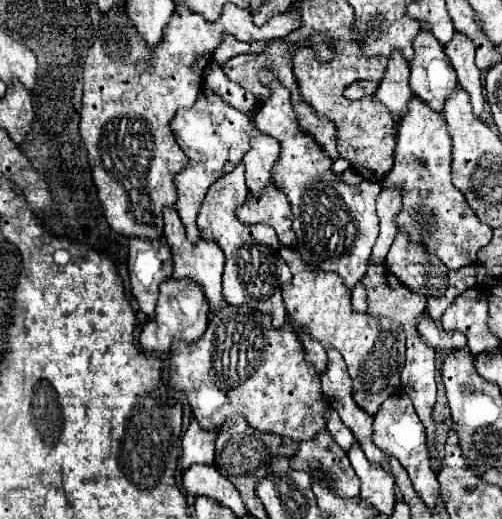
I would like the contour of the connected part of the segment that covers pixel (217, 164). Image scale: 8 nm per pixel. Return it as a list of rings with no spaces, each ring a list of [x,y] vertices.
[[[201,91],[197,97],[197,103],[191,109],[179,109],[177,115],[171,121],[173,135],[181,147],[185,147],[185,153],[189,157],[189,165],[185,171],[175,175],[177,185],[177,213],[187,229],[187,239],[193,243],[199,243],[199,229],[197,229],[197,213],[201,209],[201,203],[205,199],[207,189],[223,177],[227,171],[233,171],[243,155],[251,147],[251,135],[253,135],[253,119],[245,113],[229,107],[219,95],[213,95],[209,91]]]

